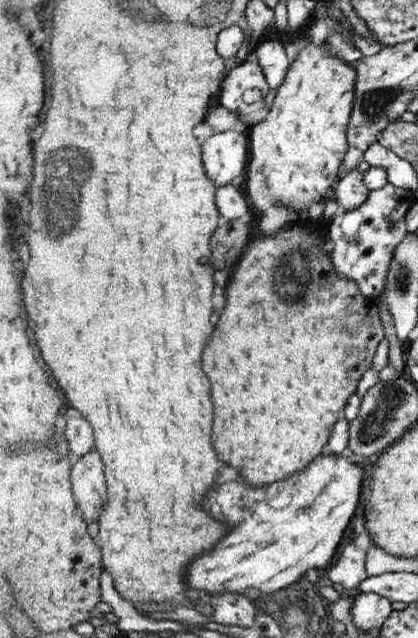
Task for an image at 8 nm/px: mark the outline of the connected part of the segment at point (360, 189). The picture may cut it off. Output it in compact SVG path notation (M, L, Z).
M358 169L348 170L334 188L334 199L341 209L352 210L366 202L370 191L365 184L365 173L362 174Z

